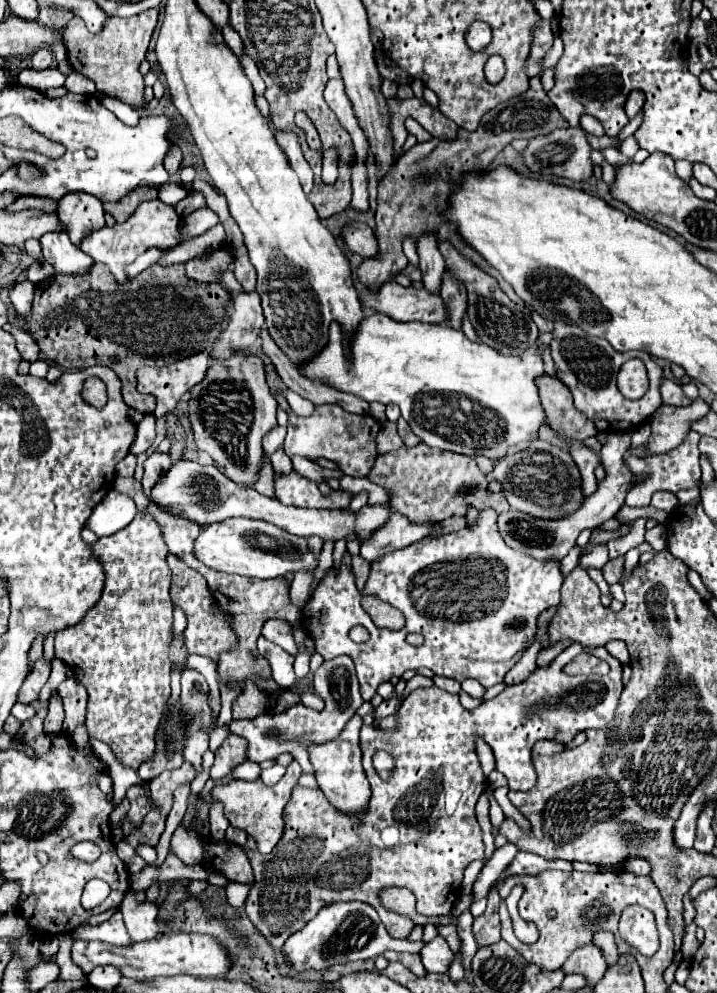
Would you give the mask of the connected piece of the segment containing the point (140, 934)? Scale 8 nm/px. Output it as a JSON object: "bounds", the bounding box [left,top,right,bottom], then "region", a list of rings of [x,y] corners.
{"bounds":[120,889,160,941],"region":[[[128,889],[124,893],[120,911],[124,915],[124,923],[132,941],[144,941],[160,935],[160,927],[156,923],[158,907],[152,901],[138,901],[134,889]]]}

